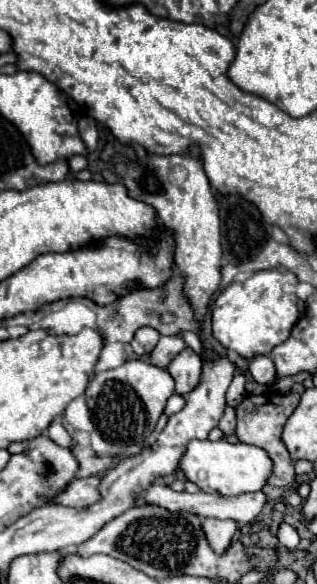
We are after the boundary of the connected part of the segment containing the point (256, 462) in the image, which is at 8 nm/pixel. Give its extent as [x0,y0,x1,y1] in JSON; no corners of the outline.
[179,439,271,495]

